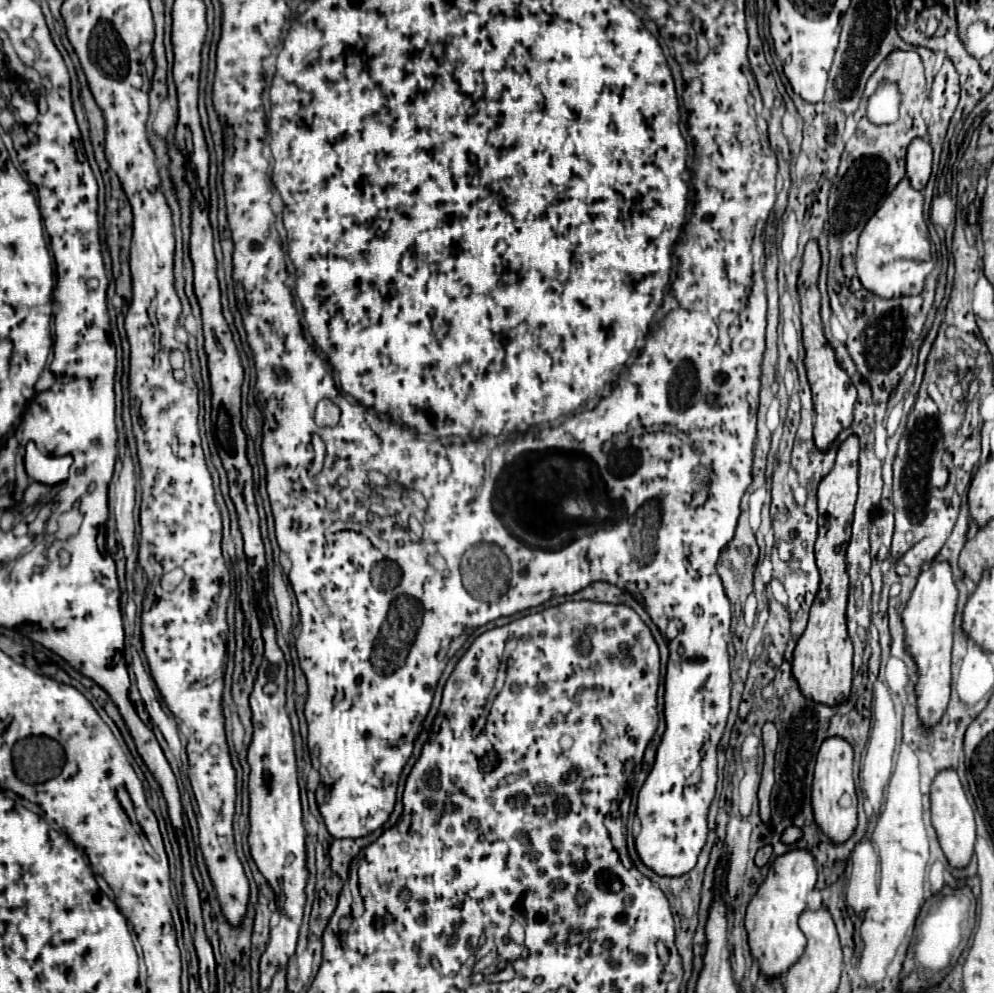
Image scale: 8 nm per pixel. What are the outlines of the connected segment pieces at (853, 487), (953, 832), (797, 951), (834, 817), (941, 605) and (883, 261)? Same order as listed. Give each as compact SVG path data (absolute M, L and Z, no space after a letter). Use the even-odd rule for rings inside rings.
M851 434L841 442L833 470L819 482L819 536L815 542L815 558L821 574L821 586L809 614L809 626L797 642L793 654L793 676L805 696L821 704L841 704L851 692L853 672L853 644L847 634L847 596L849 574L845 566L845 552L851 540L853 508L857 500L857 470L859 470L859 436Z
M941 770L931 784L931 822L951 866L967 866L975 844L975 816L955 770Z
M795 848L773 860L765 882L759 886L757 894L749 902L745 930L749 936L751 954L759 962L761 972L765 972L765 976L781 976L781 972L789 970L805 950L807 940L797 920L807 908L807 894L815 888L815 882L817 866L813 854L805 848Z
M831 736L823 740L819 754L817 754L817 766L815 766L815 778L813 778L813 814L821 830L831 840L847 840L855 826L857 826L857 796L855 796L855 780L853 780L853 746L841 738ZM843 794L853 796L853 804L849 808L839 806L839 798Z
M933 558L917 576L917 586L903 610L907 650L919 666L919 684L917 684L919 718L927 728L935 726L941 720L951 696L951 648L953 648L953 620L957 612L957 598L959 592L949 562Z
M905 176L861 232L857 248L857 276L861 284L877 296L895 298L921 292L931 270L933 256L929 230L923 216L923 194L915 190Z

